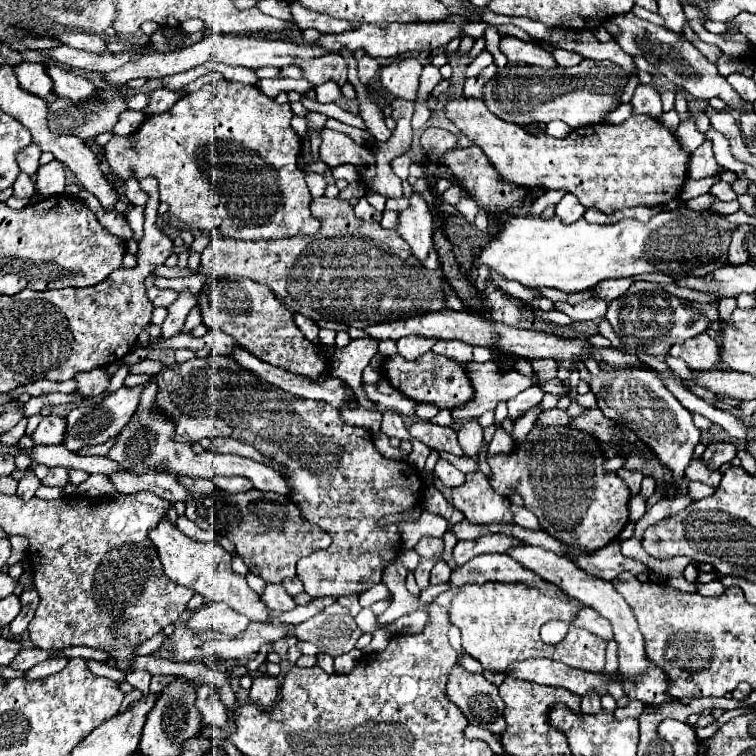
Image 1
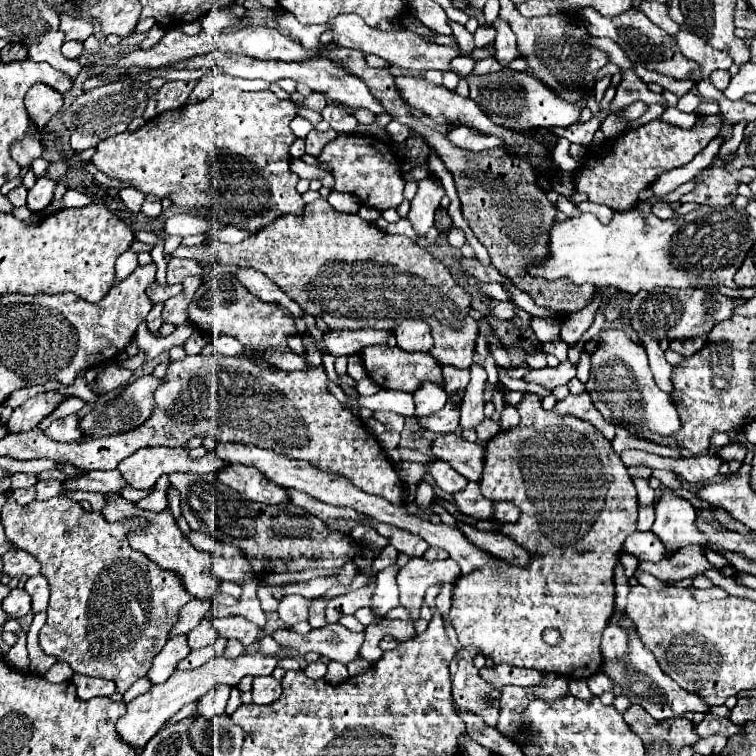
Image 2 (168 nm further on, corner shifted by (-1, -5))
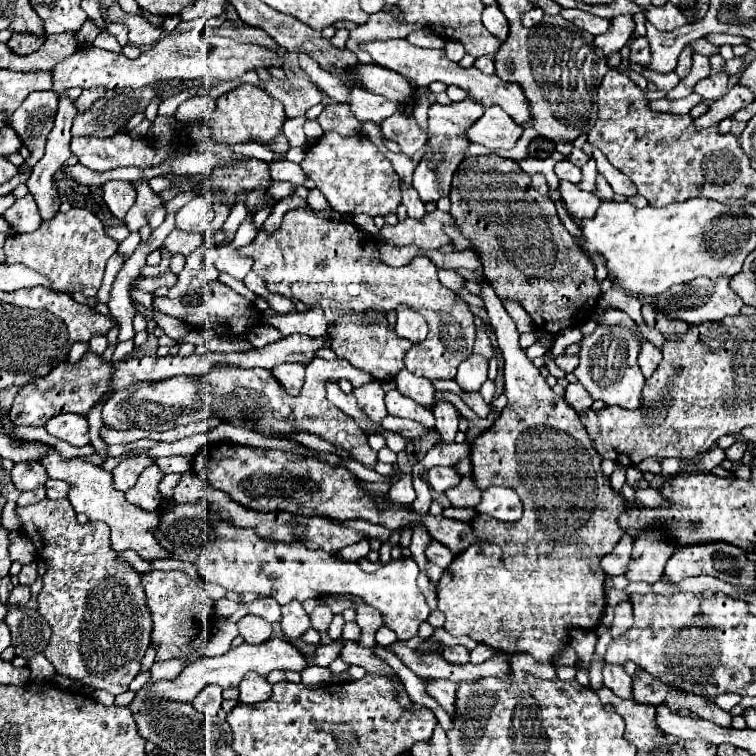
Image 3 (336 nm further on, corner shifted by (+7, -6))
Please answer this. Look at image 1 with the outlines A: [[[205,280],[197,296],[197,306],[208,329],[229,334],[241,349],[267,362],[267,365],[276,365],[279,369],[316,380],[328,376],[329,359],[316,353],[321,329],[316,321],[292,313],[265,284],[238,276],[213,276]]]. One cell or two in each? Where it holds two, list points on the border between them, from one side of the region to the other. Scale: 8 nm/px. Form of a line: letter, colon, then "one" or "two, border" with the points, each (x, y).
A: two, border (295, 313), (293, 319), (296, 327), (305, 337), (316, 344)

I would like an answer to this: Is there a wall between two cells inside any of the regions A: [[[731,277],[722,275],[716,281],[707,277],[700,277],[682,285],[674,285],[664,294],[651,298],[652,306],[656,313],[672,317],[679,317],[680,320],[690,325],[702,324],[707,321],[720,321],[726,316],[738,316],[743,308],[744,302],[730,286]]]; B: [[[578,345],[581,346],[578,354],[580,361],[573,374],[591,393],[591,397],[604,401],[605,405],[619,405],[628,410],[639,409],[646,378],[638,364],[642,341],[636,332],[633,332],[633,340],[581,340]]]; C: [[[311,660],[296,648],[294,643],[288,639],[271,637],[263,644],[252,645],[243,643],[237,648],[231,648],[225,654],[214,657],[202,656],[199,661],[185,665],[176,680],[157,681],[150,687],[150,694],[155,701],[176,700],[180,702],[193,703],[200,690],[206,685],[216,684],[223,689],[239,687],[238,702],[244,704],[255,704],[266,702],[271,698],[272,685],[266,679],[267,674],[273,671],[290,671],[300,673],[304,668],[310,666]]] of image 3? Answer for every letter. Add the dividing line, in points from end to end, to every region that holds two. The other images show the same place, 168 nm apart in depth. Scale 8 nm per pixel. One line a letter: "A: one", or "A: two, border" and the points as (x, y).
A: one
B: one
C: two, border (265, 677), (250, 670), (240, 680), (238, 685)

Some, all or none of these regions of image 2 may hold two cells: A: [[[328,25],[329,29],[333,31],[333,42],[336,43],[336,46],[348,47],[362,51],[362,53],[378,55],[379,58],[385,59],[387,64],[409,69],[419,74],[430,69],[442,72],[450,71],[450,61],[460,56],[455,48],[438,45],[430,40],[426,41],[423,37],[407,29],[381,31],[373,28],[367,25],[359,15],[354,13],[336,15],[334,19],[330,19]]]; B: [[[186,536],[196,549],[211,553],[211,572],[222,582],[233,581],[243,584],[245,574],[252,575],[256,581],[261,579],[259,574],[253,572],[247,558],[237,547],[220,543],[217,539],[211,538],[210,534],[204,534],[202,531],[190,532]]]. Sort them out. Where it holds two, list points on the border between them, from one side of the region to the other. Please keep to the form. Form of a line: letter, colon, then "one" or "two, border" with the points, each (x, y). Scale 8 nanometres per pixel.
A: one
B: one

